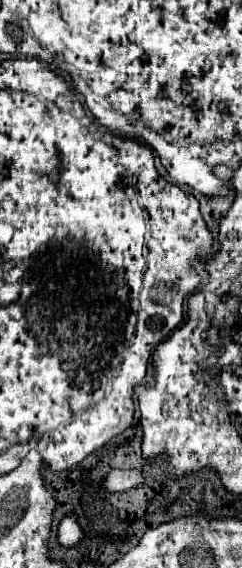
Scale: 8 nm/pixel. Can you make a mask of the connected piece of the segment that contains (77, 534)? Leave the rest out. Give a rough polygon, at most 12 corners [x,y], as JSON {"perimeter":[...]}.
{"perimeter":[[73,514],[59,524],[61,546],[77,546],[83,530]]}

